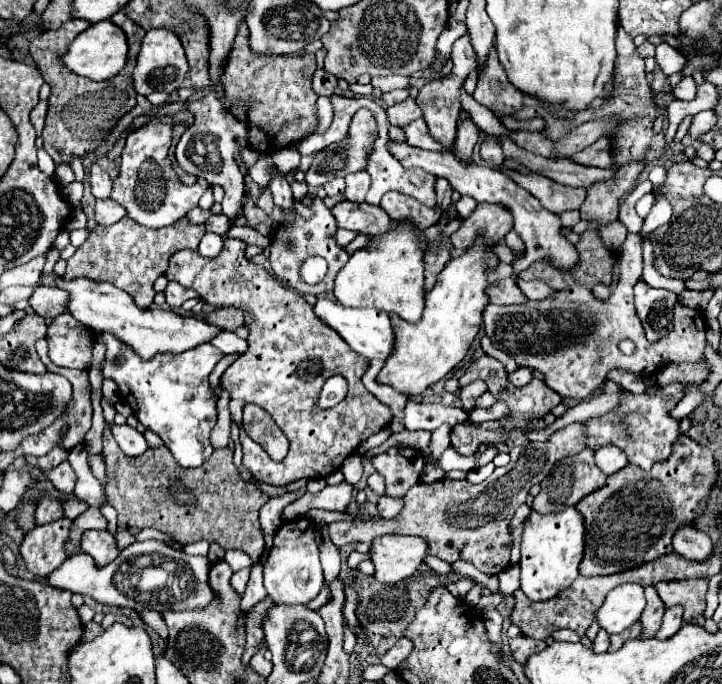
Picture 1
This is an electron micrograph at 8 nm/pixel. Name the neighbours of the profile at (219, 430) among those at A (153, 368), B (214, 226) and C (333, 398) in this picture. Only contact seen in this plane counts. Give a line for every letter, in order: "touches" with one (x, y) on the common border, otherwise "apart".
A: touches (216, 417)
B: apart
C: apart

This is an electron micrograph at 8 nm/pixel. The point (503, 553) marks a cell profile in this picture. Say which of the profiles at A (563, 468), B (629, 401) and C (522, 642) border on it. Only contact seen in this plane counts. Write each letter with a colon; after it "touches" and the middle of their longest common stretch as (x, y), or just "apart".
A: touches (562, 459)
B: touches (586, 434)
C: apart

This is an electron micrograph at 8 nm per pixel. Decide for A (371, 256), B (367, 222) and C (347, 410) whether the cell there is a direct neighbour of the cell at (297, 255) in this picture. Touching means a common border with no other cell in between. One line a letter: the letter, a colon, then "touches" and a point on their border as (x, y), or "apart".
A: touches (339, 272)
B: touches (334, 218)
C: touches (283, 284)

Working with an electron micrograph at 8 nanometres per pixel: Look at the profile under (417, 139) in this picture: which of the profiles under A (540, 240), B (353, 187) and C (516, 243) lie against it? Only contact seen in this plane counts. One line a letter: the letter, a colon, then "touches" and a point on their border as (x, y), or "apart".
A: touches (422, 147)
B: apart
C: apart

